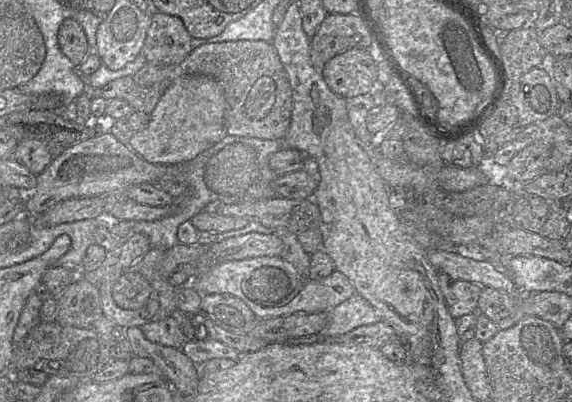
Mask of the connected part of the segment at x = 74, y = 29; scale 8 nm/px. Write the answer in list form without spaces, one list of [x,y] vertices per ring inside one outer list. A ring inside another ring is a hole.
[[[70,16],[65,18],[59,27],[58,44],[62,53],[77,69],[90,52],[82,27]]]

